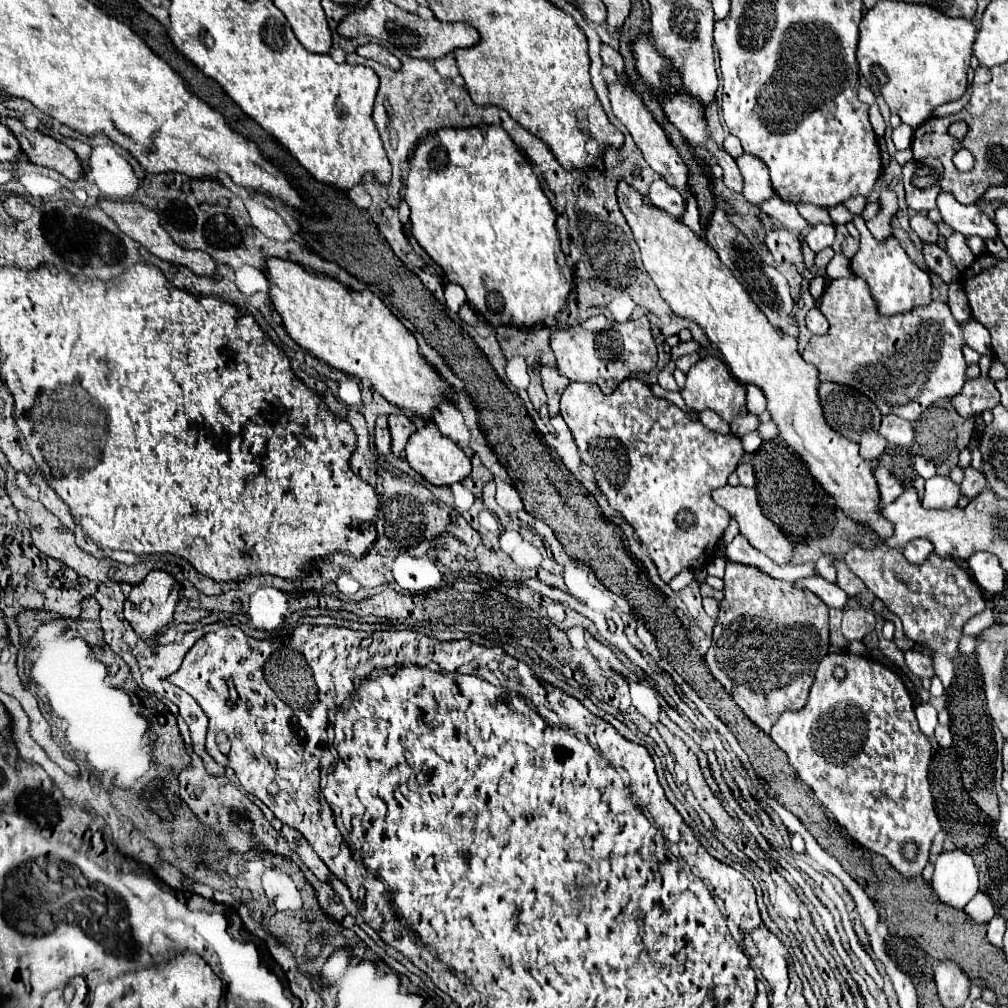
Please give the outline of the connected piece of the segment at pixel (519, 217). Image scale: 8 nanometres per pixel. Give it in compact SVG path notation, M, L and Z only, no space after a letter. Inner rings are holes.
M476 125L466 129L440 129L428 135L412 153L408 161L408 175L404 181L404 201L410 207L410 223L412 223L412 235L422 245L422 249L432 257L436 265L442 267L444 275L450 283L460 285L466 291L468 303L482 315L488 315L494 325L512 325L520 329L532 329L540 323L544 323L548 317L556 319L558 313L564 309L570 293L572 293L572 273L570 267L564 263L564 253L560 249L560 237L556 231L556 211L552 209L548 197L544 195L540 181L534 173L534 167L528 163L528 159L518 151L518 147L512 143L512 139L506 135L502 127L496 125Z

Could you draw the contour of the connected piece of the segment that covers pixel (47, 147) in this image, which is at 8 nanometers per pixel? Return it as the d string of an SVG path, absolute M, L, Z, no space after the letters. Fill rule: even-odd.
M26 129L22 135L16 133L16 137L20 139L22 151L30 157L32 163L54 169L64 177L68 177L70 181L78 181L84 177L82 161L62 141L44 135L38 129Z

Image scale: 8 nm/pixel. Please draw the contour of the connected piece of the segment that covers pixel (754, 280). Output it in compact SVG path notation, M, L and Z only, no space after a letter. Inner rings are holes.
M716 209L710 217L710 223L706 227L706 241L710 243L710 247L718 253L720 261L732 271L732 275L744 285L744 289L750 293L752 301L766 313L766 317L780 327L784 333L798 337L798 327L794 321L794 301L790 297L790 287L788 281L784 279L782 273L778 273L774 267L768 267L760 257L758 251L752 247L752 243L748 241L748 237L736 227L732 225L730 217L726 211Z

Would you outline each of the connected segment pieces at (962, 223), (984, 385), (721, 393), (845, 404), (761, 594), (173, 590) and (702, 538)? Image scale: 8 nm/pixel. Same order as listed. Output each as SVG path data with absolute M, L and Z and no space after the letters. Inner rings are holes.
M940 193L938 195L938 209L942 213L944 223L948 223L954 231L964 233L966 237L982 237L984 241L996 239L998 231L994 221L988 219L988 215L974 203L974 205L962 205L952 197L952 193Z
M980 377L966 381L962 391L954 395L950 403L962 419L970 419L970 417L980 417L982 411L992 409L996 403L1000 403L1000 393L996 391L992 381Z
M706 357L700 359L696 365L690 367L690 371L686 373L686 385L680 391L682 399L686 401L686 407L690 407L692 411L706 411L712 409L716 411L726 423L732 423L732 419L740 417L740 415L748 415L746 409L746 387L738 383L738 379L732 377L730 369L726 367L726 363L718 357Z
M822 381L818 387L818 395L820 395L820 405L824 409L824 417L828 423L832 423L832 429L836 433L840 433L846 439L854 439L860 445L860 457L864 461L872 461L882 457L884 449L886 449L886 439L878 433L880 427L880 409L860 391L848 387L848 385L840 385L840 383L832 383L832 381Z
M728 563L724 575L724 599L720 601L720 617L712 633L706 665L724 685L726 693L734 697L746 717L764 733L770 733L772 725L784 711L796 711L808 703L814 673L828 653L828 637L828 605L818 595L808 589L798 589L794 583L774 579L756 567Z
M150 571L142 583L132 587L132 593L128 595L128 599L124 603L124 615L142 639L158 641L158 637L164 633L164 629L172 623L176 605L180 601L180 595L178 595L180 589L182 589L180 583L168 571Z
M624 379L624 381L614 389L614 393L610 393L610 395L602 393L596 383L570 383L570 385L566 387L566 391L562 393L560 415L564 417L564 421L568 423L572 435L574 435L574 439L576 439L576 445L578 445L578 451L580 451L582 461L594 471L594 479L596 479L600 491L608 497L610 507L616 509L616 511L620 511L622 517L634 527L634 533L638 535L640 543L646 545L648 555L650 555L650 559L654 561L654 565L658 567L658 573L660 573L660 577L662 577L664 583L670 583L670 579L674 579L680 571L686 571L686 569L692 569L692 571L694 571L694 569L698 569L698 567L704 567L706 561L710 561L710 559L714 557L714 549L716 549L718 541L722 539L722 533L724 533L724 529L728 527L728 523L730 523L732 517L730 517L730 513L728 513L726 509L718 507L718 505L712 501L710 489L712 489L714 485L726 485L728 475L738 469L738 465L740 465L740 461L742 461L742 457L744 457L744 453L746 453L744 447L742 447L742 441L740 441L736 435L732 435L732 433L722 435L722 433L716 433L716 431L706 429L700 421L690 421L690 419L686 417L686 413L684 413L682 409L678 409L674 403L670 403L670 401L666 401L666 399L654 397L652 391L650 391L650 387L648 387L648 383L644 383L644 381L640 381L640 379Z

